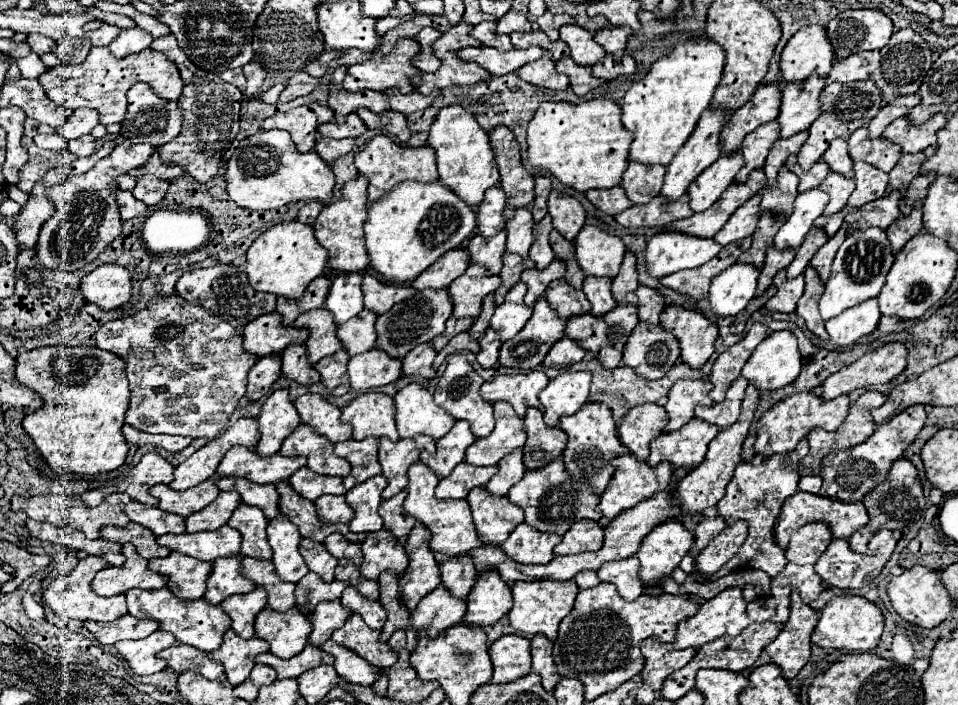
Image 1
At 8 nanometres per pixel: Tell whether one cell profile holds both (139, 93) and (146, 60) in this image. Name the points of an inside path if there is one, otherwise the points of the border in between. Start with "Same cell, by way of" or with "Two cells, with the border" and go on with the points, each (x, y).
Two cells, with the border (121, 123), (122, 120), (125, 120), (127, 112), (127, 93), (134, 84), (146, 83), (152, 87), (159, 97), (168, 101), (178, 101)

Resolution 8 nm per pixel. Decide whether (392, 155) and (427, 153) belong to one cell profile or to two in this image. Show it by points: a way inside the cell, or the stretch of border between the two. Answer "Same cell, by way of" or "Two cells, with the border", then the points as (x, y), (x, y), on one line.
Same cell, by way of (411, 159)

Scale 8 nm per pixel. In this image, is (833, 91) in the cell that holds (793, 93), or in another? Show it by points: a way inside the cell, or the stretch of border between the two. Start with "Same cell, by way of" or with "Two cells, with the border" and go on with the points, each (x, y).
Two cells, with the border (808, 131), (812, 122), (820, 115), (820, 92), (822, 92), (827, 82)

